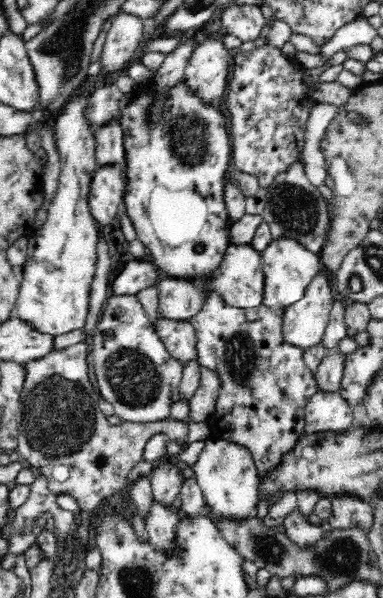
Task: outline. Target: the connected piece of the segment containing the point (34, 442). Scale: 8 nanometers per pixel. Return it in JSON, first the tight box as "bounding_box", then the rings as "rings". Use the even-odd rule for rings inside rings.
{"bounding_box":[17,342,222,512],"rings":[[[78,342],[24,364],[17,437],[20,460],[48,479],[54,495],[71,495],[87,512],[98,509],[108,496],[128,486],[128,475],[143,459],[145,443],[152,435],[164,432],[170,440],[186,440],[186,421],[207,422],[222,391],[220,374],[201,366],[200,389],[186,400],[179,414],[161,422],[120,421],[110,425],[98,404],[100,394],[96,393],[88,375],[89,358],[88,345]]]}

